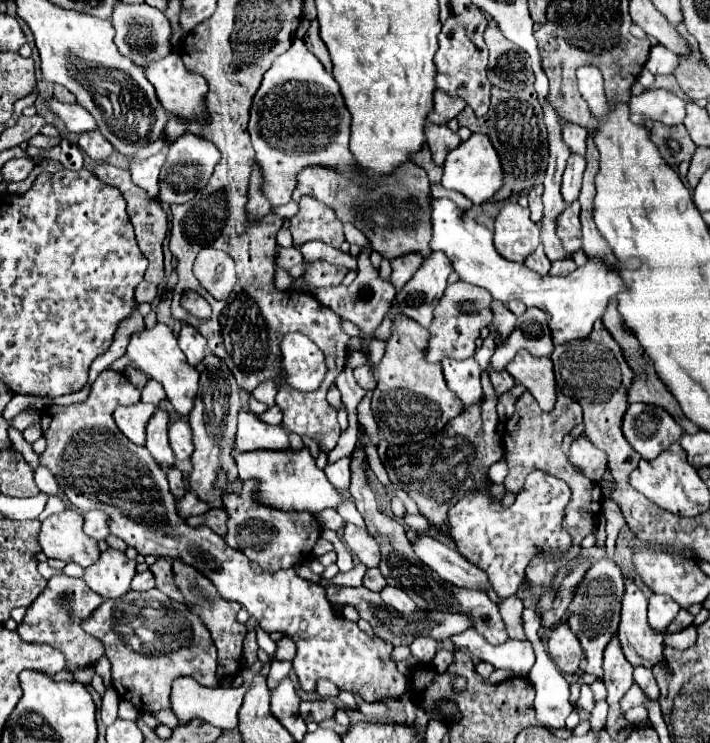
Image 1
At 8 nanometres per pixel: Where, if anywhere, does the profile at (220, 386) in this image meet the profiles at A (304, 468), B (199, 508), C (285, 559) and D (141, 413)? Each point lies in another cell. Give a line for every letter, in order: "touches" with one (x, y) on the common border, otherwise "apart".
A: touches (215, 479)
B: touches (200, 497)
C: touches (221, 500)
D: apart

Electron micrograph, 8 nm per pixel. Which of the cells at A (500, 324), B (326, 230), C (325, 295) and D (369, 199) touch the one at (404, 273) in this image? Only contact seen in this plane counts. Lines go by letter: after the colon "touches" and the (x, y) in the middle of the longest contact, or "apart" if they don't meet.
A: apart
B: apart
C: touches (393, 285)
D: touches (409, 252)

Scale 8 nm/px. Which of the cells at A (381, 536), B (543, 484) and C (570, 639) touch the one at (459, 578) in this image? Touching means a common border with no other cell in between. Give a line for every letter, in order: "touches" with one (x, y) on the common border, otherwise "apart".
A: touches (438, 574)
B: touches (471, 562)
C: apart

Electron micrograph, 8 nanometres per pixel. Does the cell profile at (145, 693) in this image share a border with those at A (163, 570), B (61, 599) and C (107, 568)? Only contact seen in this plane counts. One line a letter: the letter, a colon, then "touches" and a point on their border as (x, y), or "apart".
A: touches (168, 596)
B: touches (91, 634)
C: touches (118, 597)

